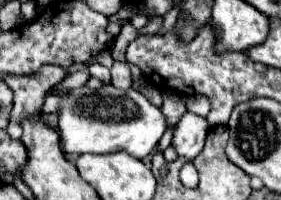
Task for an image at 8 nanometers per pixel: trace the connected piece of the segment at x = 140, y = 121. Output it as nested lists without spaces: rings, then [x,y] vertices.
[[[88,86],[80,88],[52,88],[50,92],[60,94],[58,106],[58,132],[60,146],[66,156],[80,154],[110,154],[124,150],[130,156],[144,160],[156,150],[162,134],[166,132],[166,120],[160,108],[152,106],[144,94],[134,88],[120,90],[110,86],[102,86],[92,90]]]

